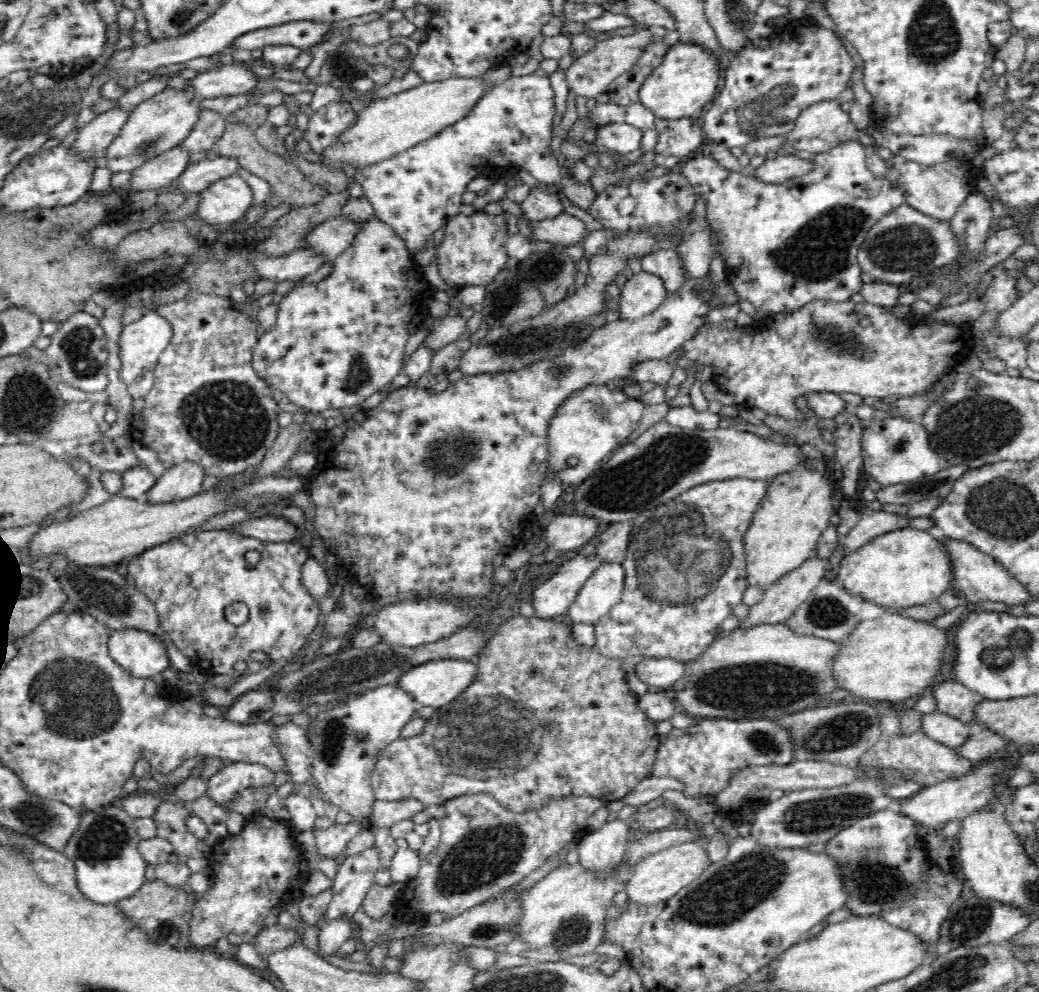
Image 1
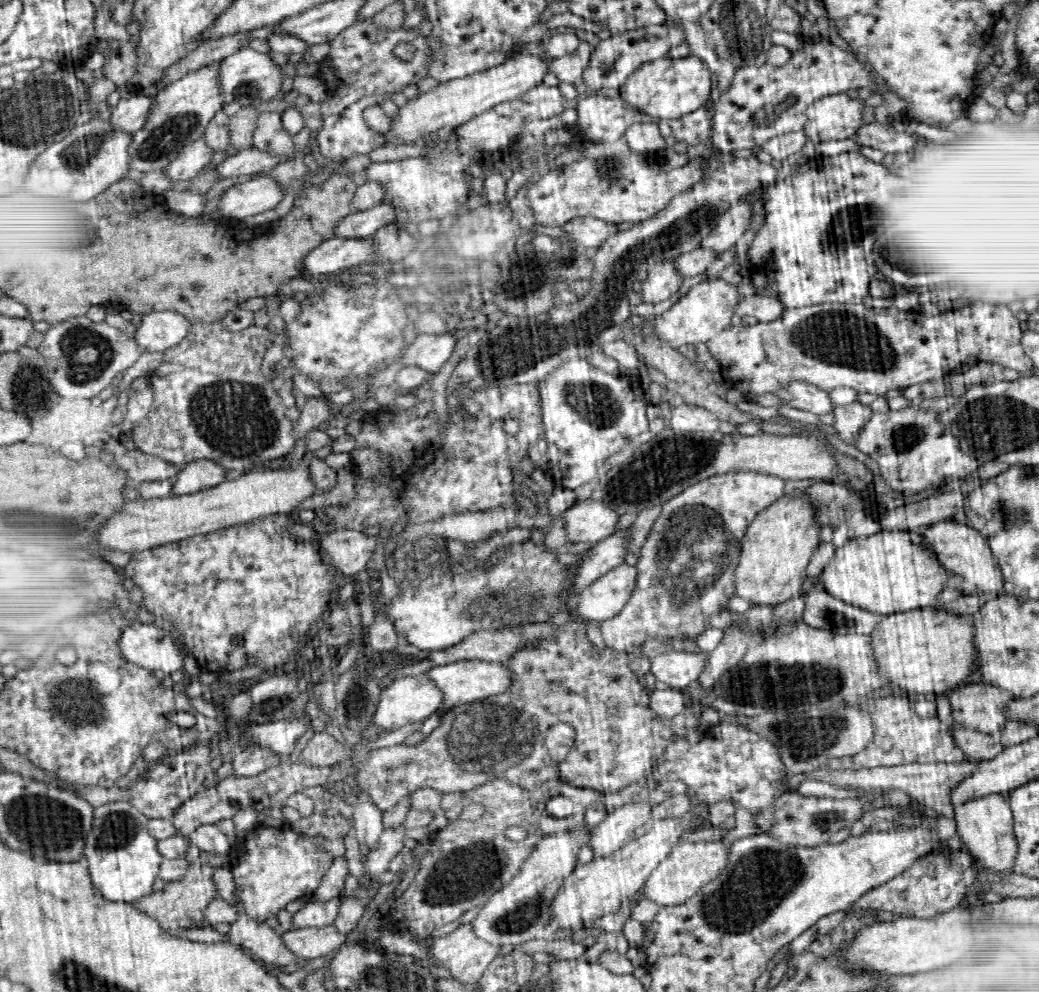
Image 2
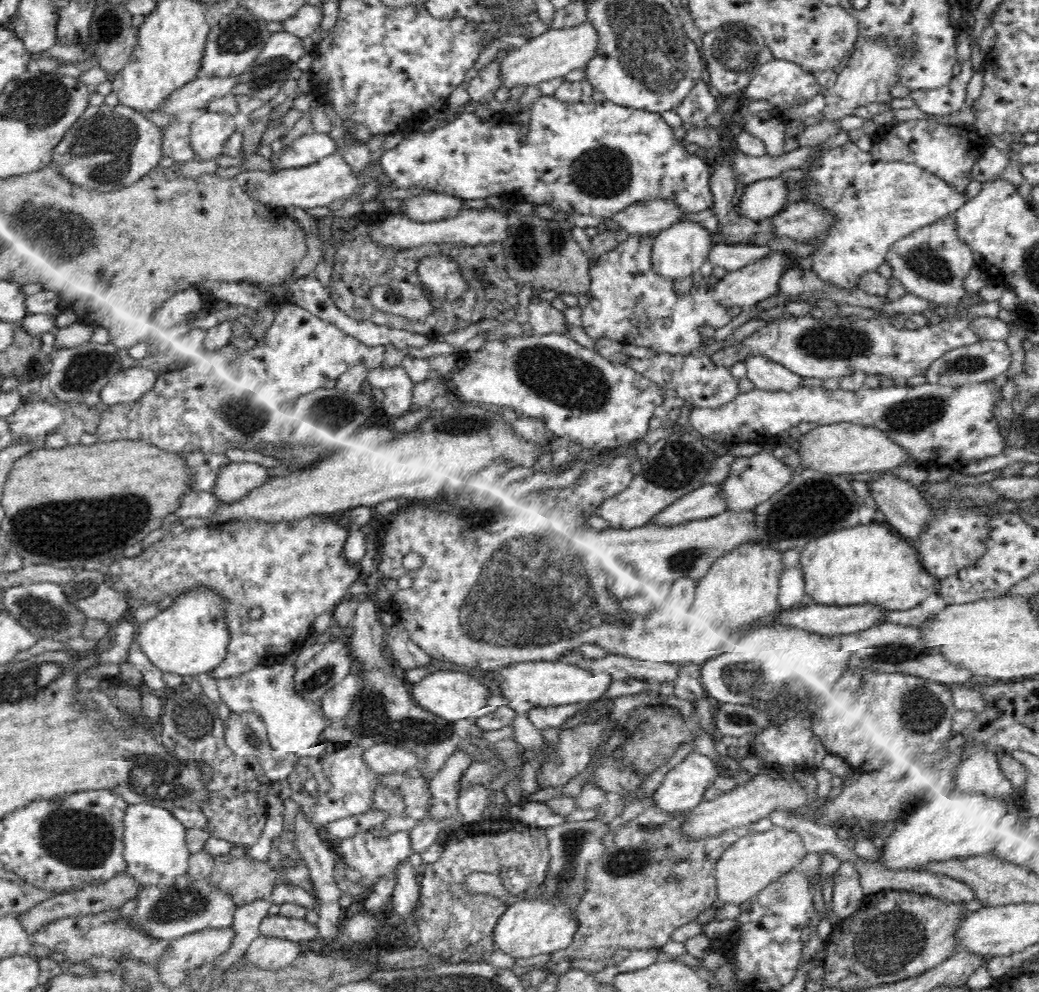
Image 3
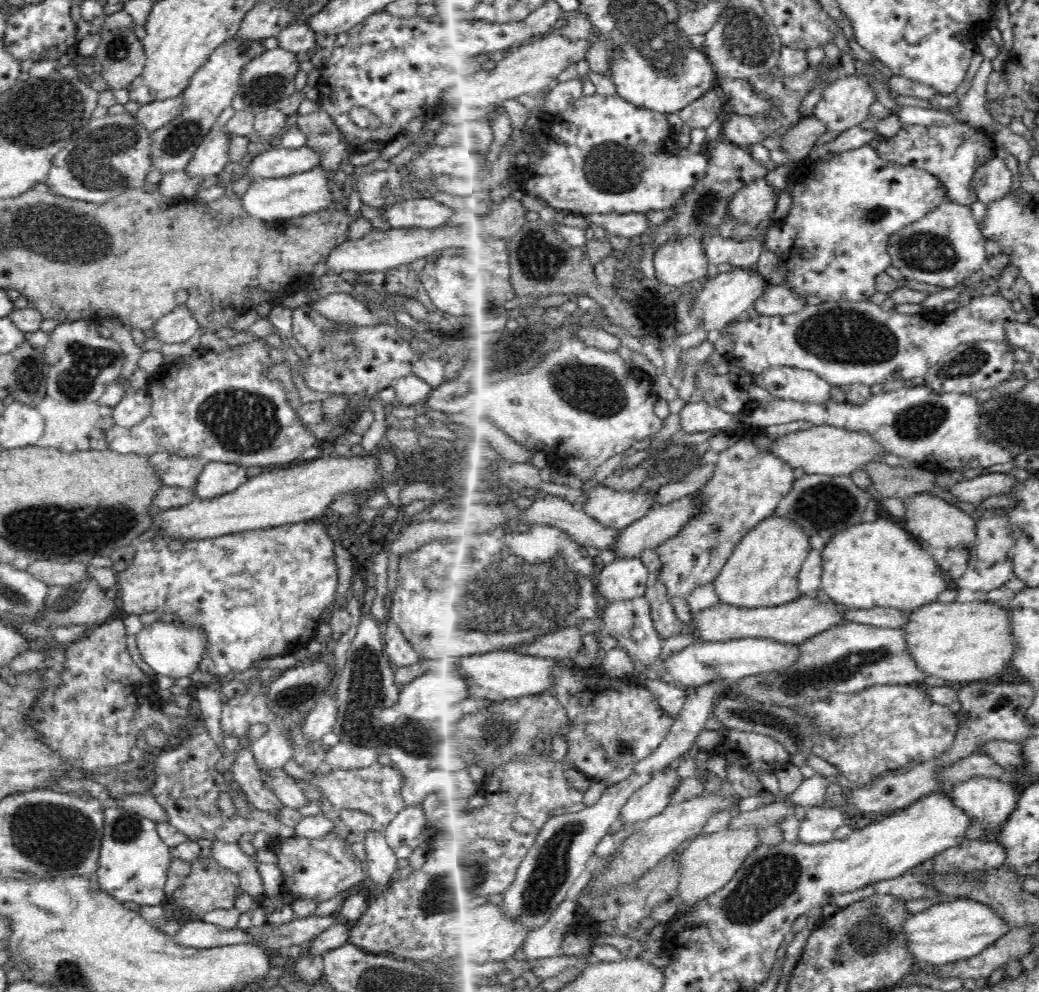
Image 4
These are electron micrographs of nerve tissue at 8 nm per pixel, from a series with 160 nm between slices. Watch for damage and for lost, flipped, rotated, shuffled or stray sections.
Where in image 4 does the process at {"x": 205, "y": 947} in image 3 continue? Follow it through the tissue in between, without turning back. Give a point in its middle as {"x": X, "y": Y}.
{"x": 194, "y": 934}

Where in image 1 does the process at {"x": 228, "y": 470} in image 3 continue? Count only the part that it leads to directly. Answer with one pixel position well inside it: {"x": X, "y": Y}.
{"x": 184, "y": 481}

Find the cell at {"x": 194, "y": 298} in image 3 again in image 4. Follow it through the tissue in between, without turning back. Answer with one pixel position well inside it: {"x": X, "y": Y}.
{"x": 179, "y": 326}

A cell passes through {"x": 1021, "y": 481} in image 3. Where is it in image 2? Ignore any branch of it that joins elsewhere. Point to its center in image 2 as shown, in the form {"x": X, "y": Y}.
{"x": 940, "y": 507}

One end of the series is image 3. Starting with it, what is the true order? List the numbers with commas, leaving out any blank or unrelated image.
3, 4, 2, 1

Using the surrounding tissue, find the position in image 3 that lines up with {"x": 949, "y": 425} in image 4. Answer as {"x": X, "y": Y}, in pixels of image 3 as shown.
{"x": 935, "y": 428}

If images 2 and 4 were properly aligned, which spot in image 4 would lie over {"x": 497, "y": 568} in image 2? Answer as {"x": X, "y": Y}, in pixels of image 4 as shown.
{"x": 497, "y": 563}

